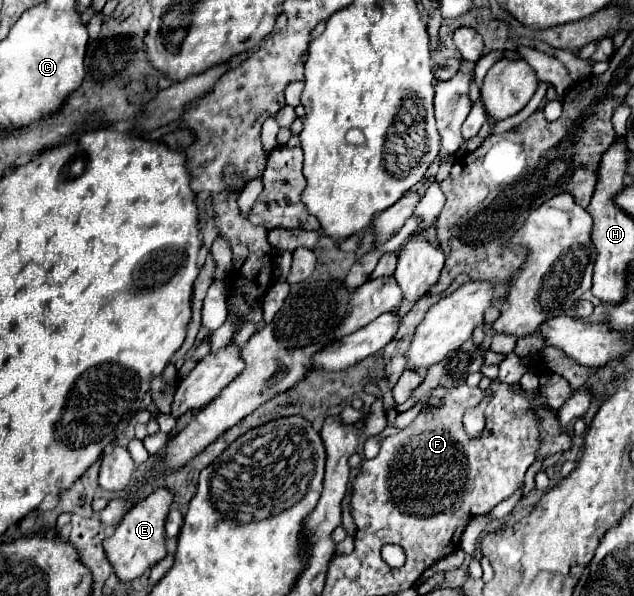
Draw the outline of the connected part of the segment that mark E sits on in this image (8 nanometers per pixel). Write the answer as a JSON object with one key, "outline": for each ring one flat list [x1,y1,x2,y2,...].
{"outline":[[167,488,153,490,147,498,137,502,121,520,113,536,105,540,105,554,109,556,109,562,115,568,115,574,121,580,133,580,145,574,153,564,163,560,167,556,165,548,165,520,173,504,173,492]]}

